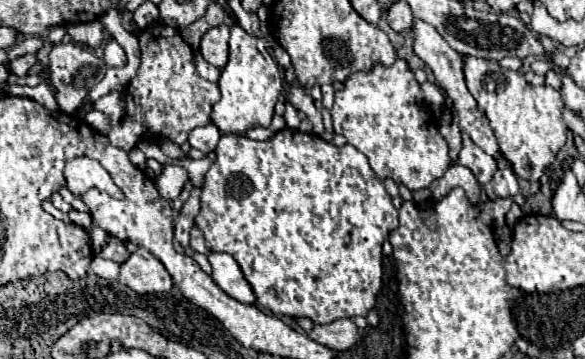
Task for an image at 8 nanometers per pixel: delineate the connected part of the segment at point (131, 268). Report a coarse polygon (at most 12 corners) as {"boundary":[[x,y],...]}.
{"boundary":[[146,249],[120,265],[118,283],[132,291],[170,291],[166,267]]}

